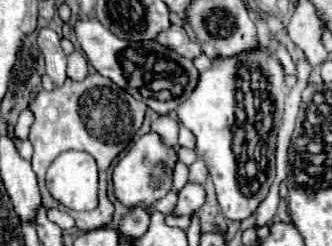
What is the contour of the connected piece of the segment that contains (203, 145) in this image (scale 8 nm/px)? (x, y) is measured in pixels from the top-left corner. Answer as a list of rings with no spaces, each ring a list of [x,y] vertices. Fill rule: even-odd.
[[[267,47],[265,53],[245,51],[245,55],[235,55],[233,59],[213,59],[211,69],[199,73],[197,87],[193,89],[189,99],[185,99],[181,107],[177,107],[177,115],[179,115],[179,121],[197,137],[197,157],[201,157],[207,163],[207,169],[217,189],[217,201],[223,215],[227,219],[241,221],[253,215],[257,205],[267,197],[267,191],[273,183],[273,173],[269,177],[245,177],[245,171],[239,171],[239,165],[233,153],[233,125],[235,125],[235,109],[237,109],[235,77],[239,67],[257,67],[261,75],[267,77],[271,85],[271,93],[279,81],[283,89],[283,67],[273,55],[273,49]]]

